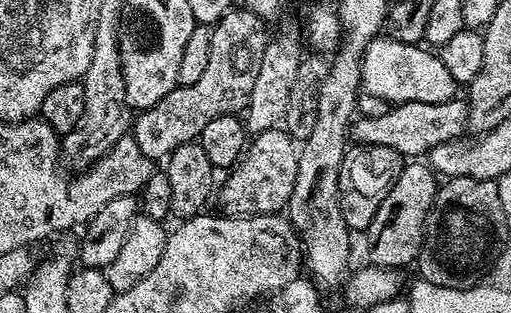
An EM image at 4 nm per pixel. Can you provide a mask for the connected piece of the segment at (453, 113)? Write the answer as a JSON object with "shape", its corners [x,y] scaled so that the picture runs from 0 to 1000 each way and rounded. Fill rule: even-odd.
{"shape":[[[892,310],[861,329],[783,329],[767,335],[748,374],[697,377],[691,444],[695,457],[761,463],[793,502],[828,502],[855,463],[892,454],[914,409],[914,332]]]}

